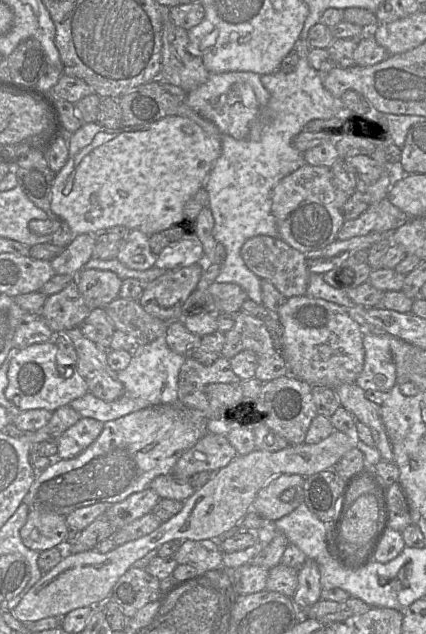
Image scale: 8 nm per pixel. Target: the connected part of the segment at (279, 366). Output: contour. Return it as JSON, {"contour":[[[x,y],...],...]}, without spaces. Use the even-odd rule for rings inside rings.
{"contour":[[[240,311],[235,315],[234,326],[225,333],[222,356],[230,360],[245,350],[256,355],[255,378],[269,382],[289,374],[285,360],[274,346],[262,319]]]}

